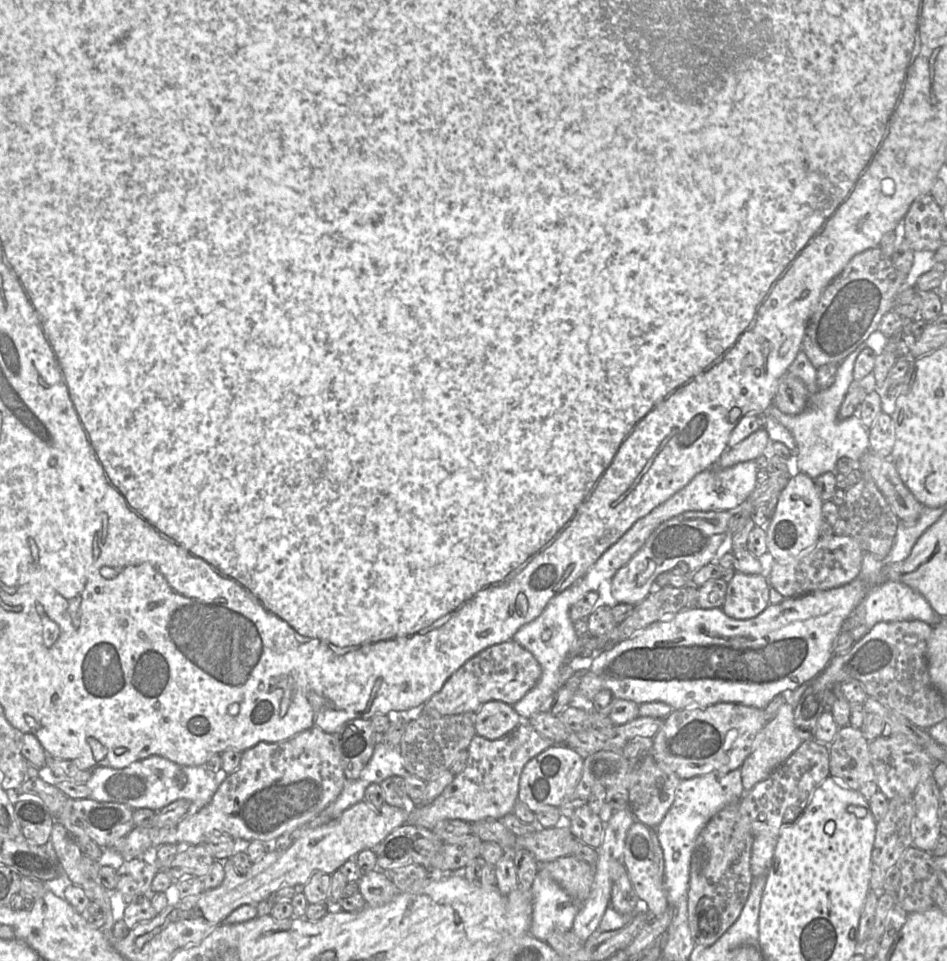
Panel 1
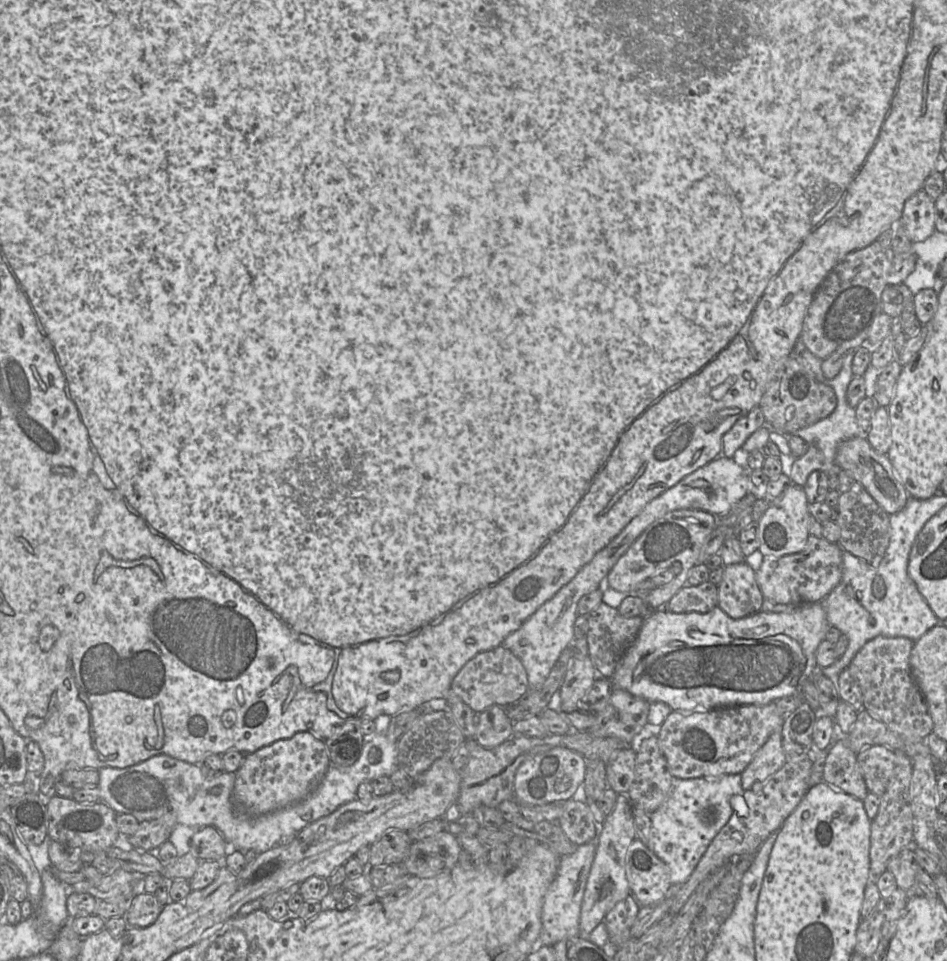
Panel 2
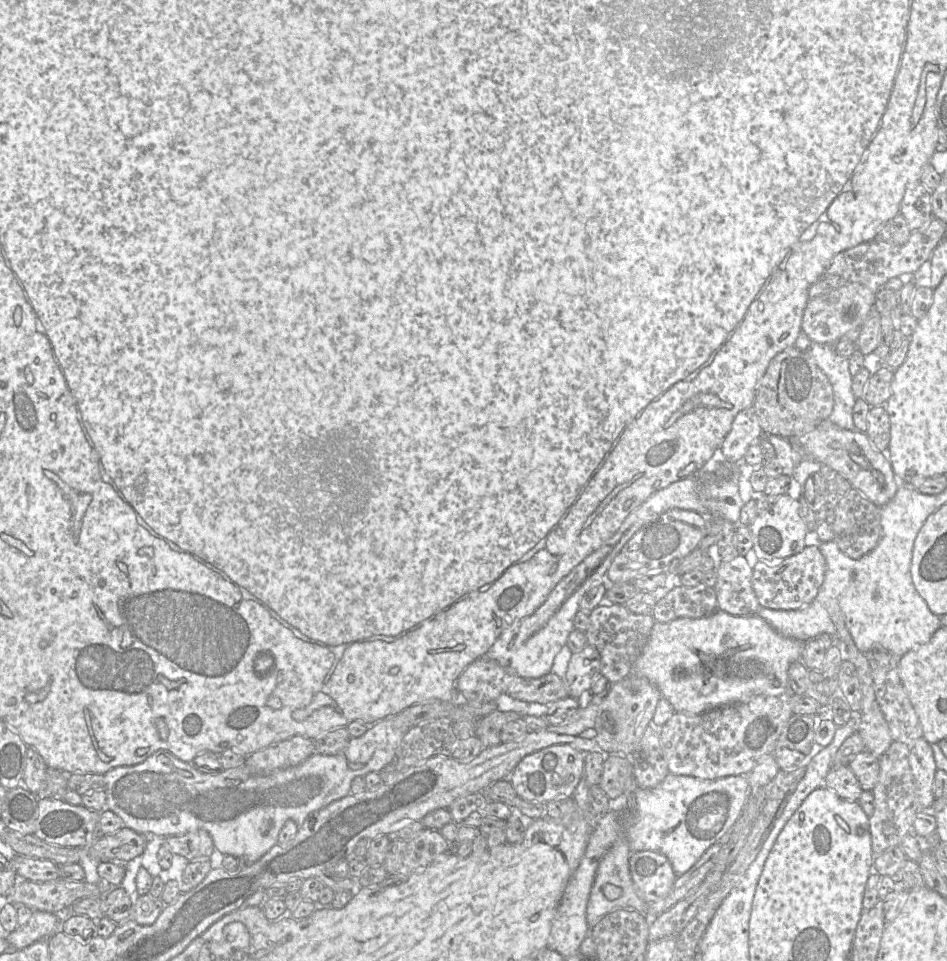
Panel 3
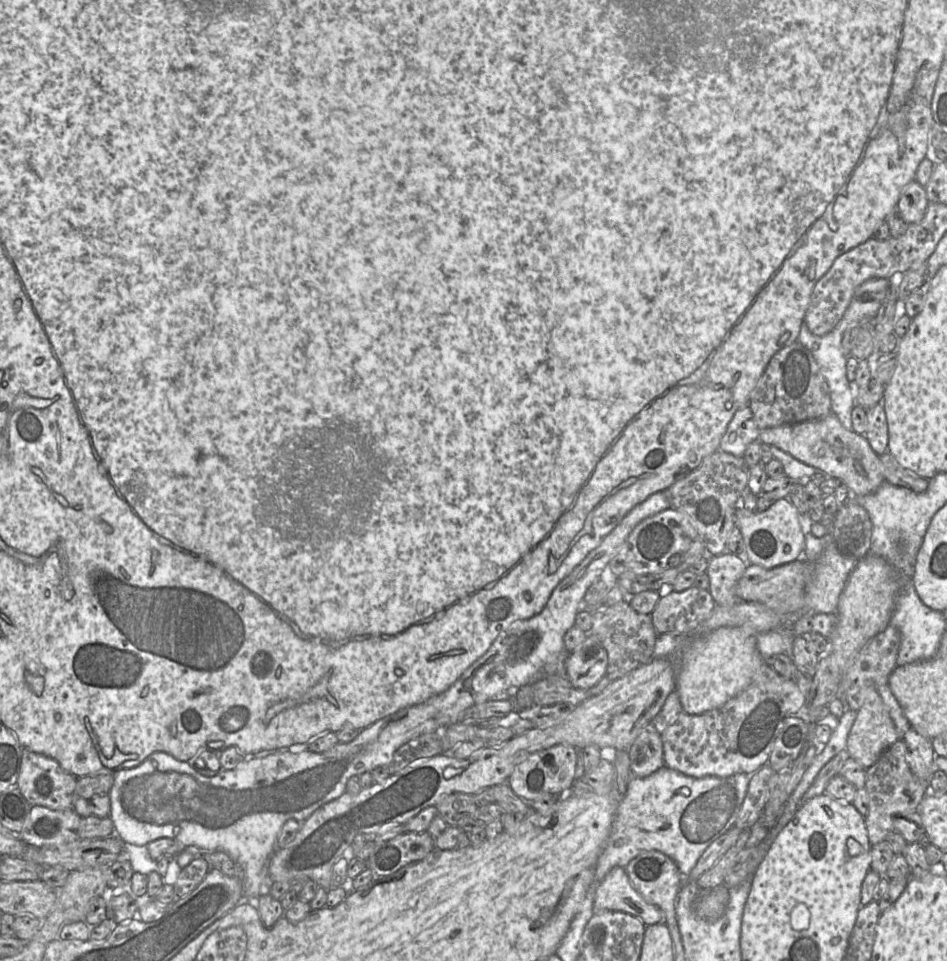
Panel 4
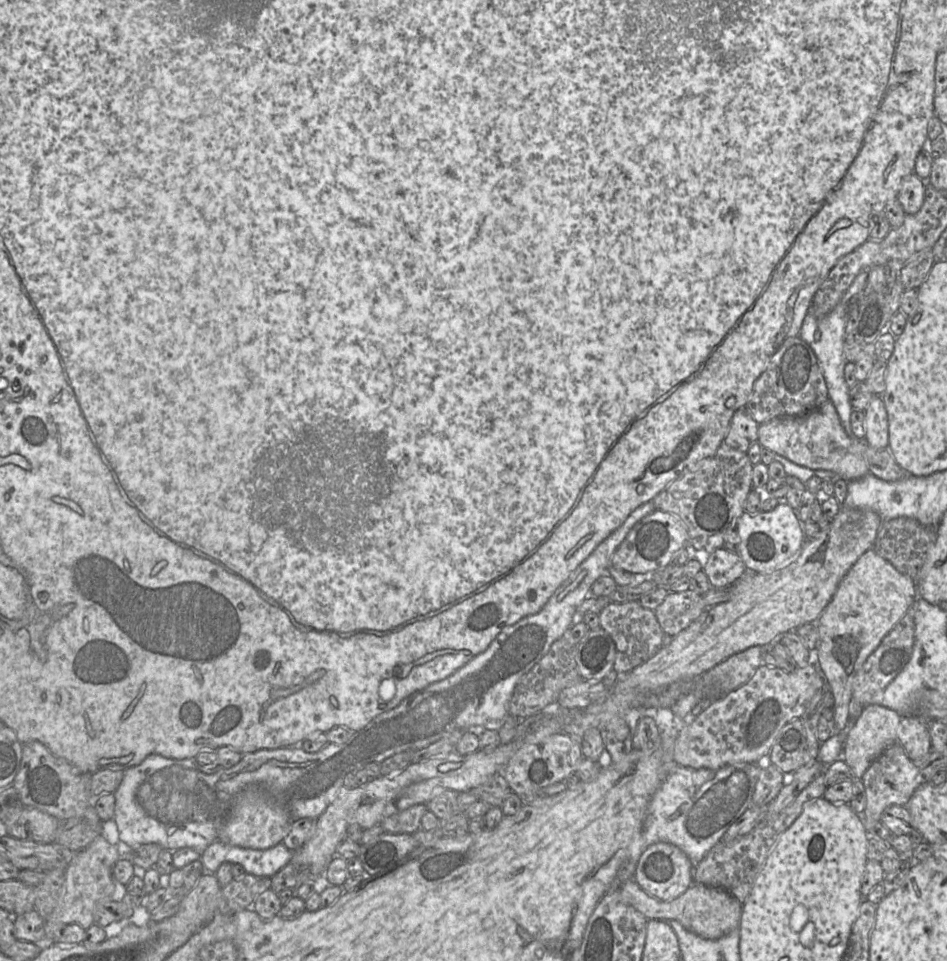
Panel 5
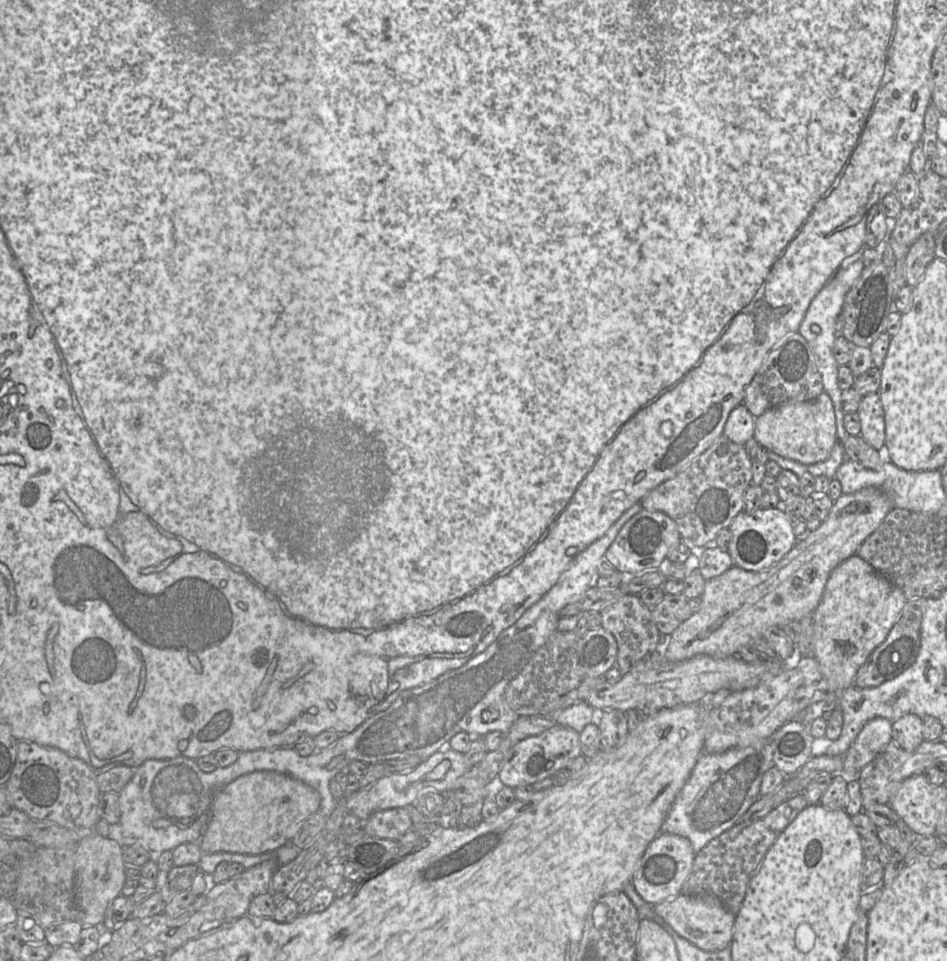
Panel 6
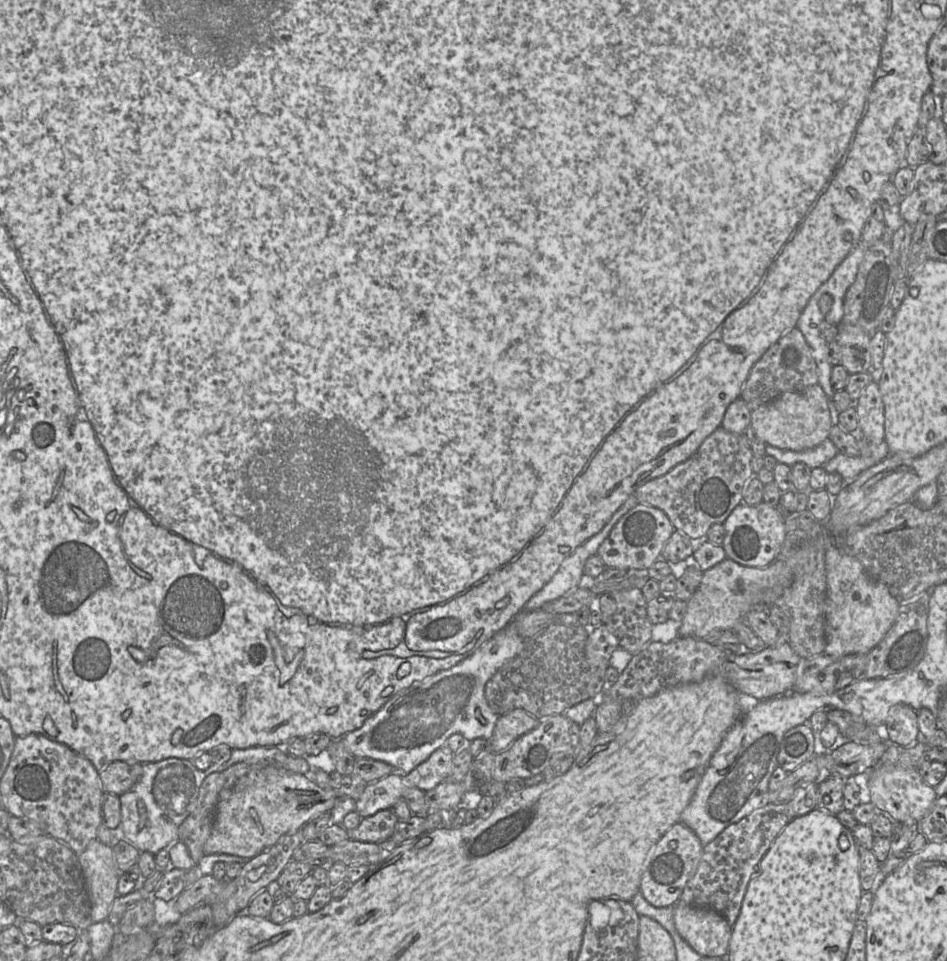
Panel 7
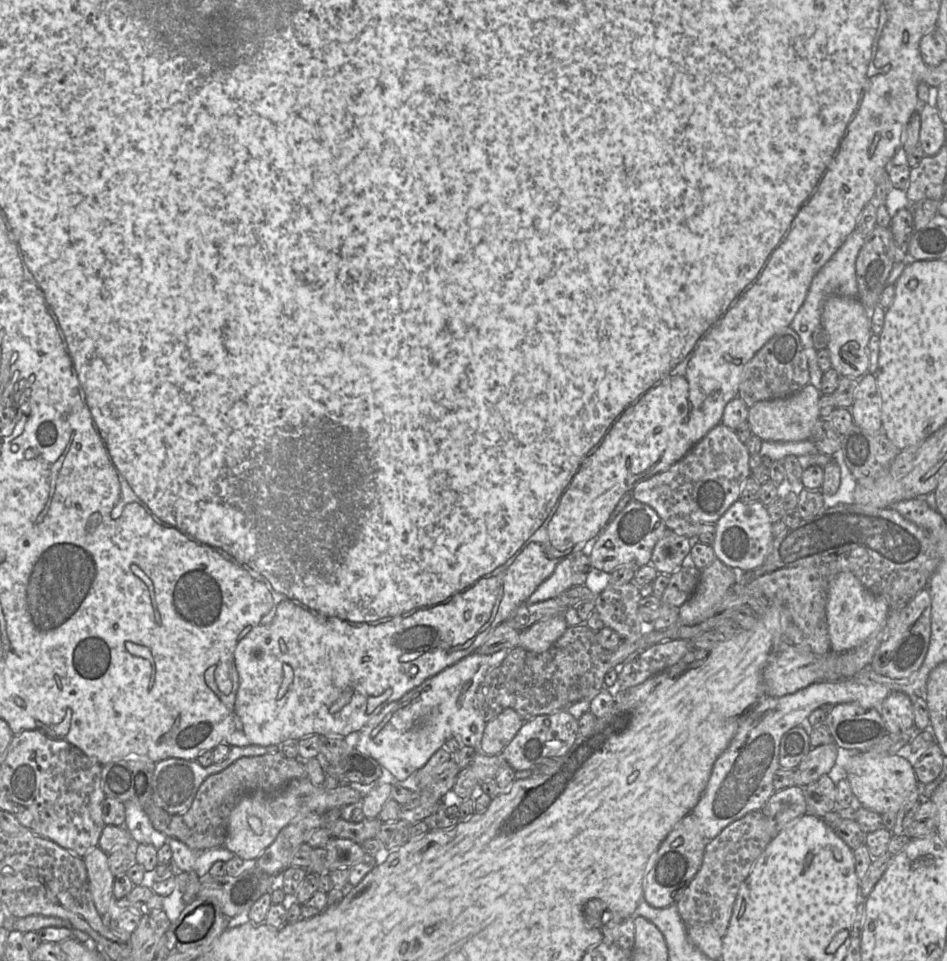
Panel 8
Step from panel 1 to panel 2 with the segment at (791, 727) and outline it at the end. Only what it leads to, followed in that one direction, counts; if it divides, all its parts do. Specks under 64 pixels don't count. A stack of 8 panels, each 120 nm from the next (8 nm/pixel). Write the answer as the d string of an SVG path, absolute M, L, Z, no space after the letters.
M782 727L770 735L741 773L742 788L751 789L778 771L786 762L782 746Z

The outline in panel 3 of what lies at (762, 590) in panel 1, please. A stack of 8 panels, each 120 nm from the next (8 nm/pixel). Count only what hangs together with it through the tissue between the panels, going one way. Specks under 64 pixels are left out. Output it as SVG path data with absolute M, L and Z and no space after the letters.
M745 557L721 561L717 574L717 608L734 616L755 615L761 605L752 586L753 569Z

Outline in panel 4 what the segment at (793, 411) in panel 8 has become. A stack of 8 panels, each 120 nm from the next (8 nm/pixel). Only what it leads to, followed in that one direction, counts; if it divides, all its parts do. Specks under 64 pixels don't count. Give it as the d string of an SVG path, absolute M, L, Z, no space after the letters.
M833 413L819 419L761 429L758 441L776 446L832 478L843 480L852 496L870 494L885 481L879 455L871 448L867 438L847 430Z

